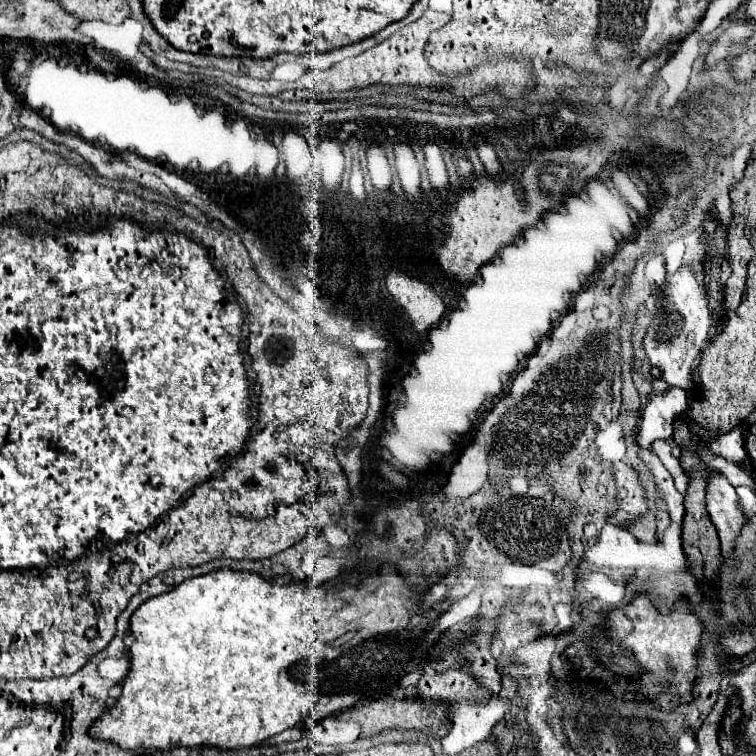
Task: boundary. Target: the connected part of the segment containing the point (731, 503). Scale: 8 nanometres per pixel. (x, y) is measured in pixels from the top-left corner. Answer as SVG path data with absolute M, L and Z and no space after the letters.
M711 474L707 478L707 512L717 528L721 550L733 552L735 540L745 526L745 516L739 508L739 496L723 474Z

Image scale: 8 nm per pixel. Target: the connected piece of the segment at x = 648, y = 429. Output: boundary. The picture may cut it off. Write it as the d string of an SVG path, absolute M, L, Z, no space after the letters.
M671 388L669 392L653 392L653 396L649 398L649 404L641 410L641 420L639 420L639 432L637 432L637 444L645 450L653 450L651 444L655 440L671 440L673 438L673 430L675 430L675 422L683 420L683 414L689 412L689 398L685 394L685 390L679 388Z

